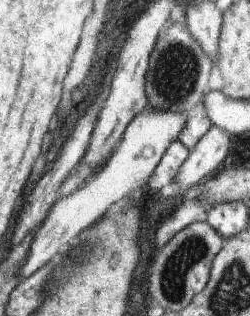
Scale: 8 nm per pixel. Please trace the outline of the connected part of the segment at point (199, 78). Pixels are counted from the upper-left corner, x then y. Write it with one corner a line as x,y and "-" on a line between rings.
168,22
168,30
164,38
156,40
144,74
145,102
152,108
164,108
172,112
184,112
188,118
182,132
178,134
178,142
191,150
200,140
200,137
212,125
202,106
202,96
210,90
208,87
208,74
210,74
210,60
200,52
200,46
190,36
184,22

